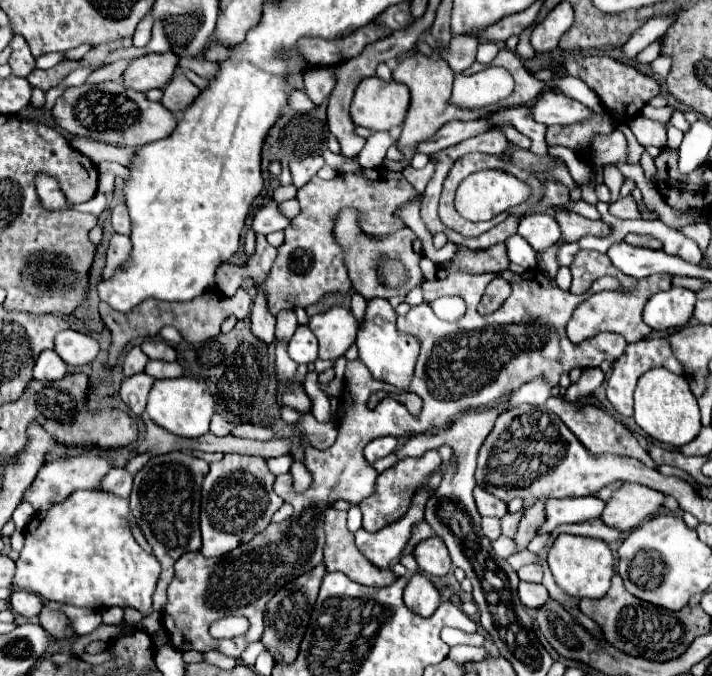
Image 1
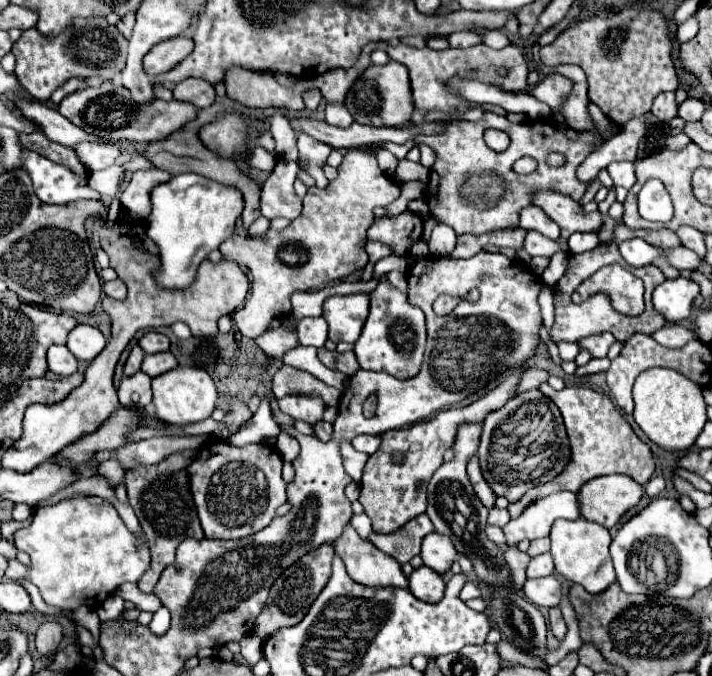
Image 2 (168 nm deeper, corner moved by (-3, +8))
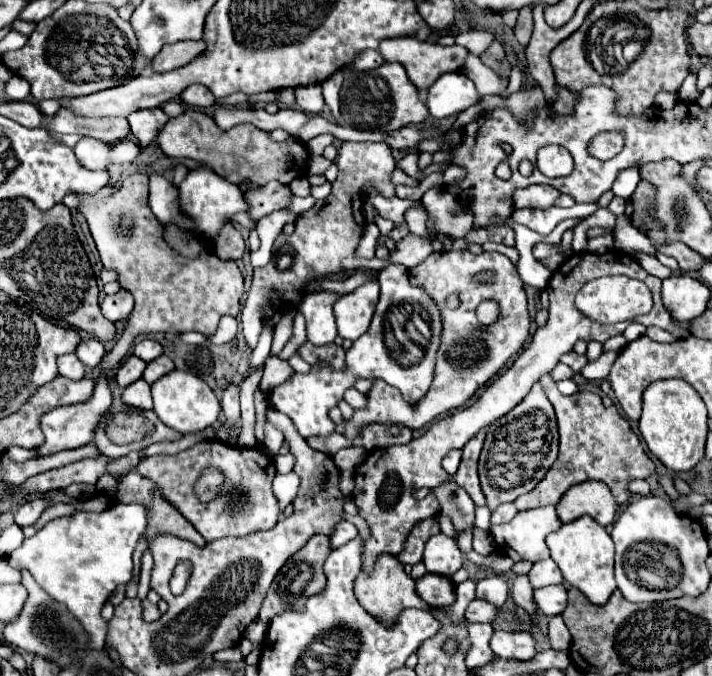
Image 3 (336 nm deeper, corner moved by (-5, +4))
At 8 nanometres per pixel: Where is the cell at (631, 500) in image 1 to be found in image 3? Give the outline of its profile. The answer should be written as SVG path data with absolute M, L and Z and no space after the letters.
M580 482L578 486L572 486L558 502L558 516L562 522L570 522L586 514L592 516L600 526L614 524L618 504L614 502L614 494L604 482Z

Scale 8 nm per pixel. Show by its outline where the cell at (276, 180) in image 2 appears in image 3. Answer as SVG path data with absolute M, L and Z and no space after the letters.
M292 196L292 200L290 200L292 204L286 208L286 210L290 210L290 212L294 212L296 216L300 216L302 212L306 212L306 210L310 210L312 206L314 206L314 198L312 196L306 196L306 198L300 198L300 196Z

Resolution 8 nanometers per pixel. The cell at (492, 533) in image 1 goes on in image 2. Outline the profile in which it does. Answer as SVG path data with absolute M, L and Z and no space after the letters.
M492 508L490 514L488 514L488 524L494 524L494 526L504 526L508 524L510 516L508 516L508 510L500 510L500 508Z

